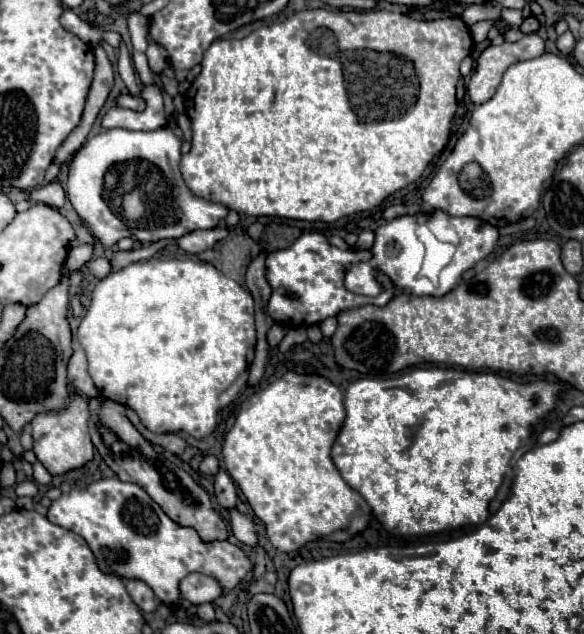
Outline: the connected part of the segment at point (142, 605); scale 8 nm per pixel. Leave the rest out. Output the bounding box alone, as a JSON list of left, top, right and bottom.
[127,581,157,611]

